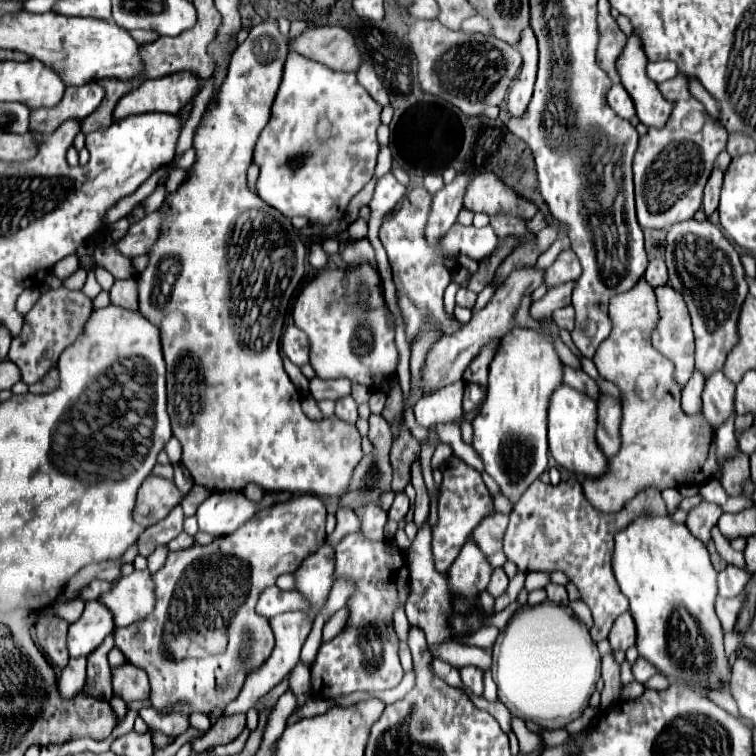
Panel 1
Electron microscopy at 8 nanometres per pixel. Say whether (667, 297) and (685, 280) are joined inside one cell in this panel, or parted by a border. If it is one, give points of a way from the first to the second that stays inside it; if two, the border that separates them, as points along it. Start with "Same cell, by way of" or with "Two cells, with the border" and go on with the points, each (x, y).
Two cells, with the border (668, 284), (671, 284), (677, 291), (680, 291), (691, 314), (696, 345), (694, 356), (695, 371)

